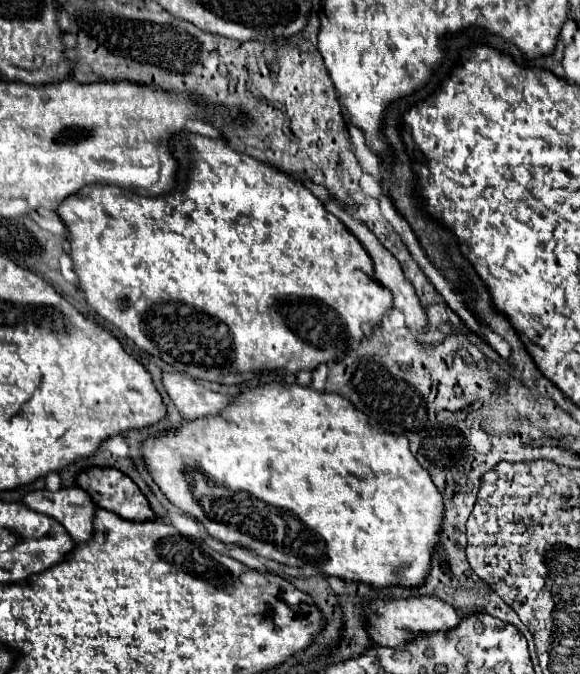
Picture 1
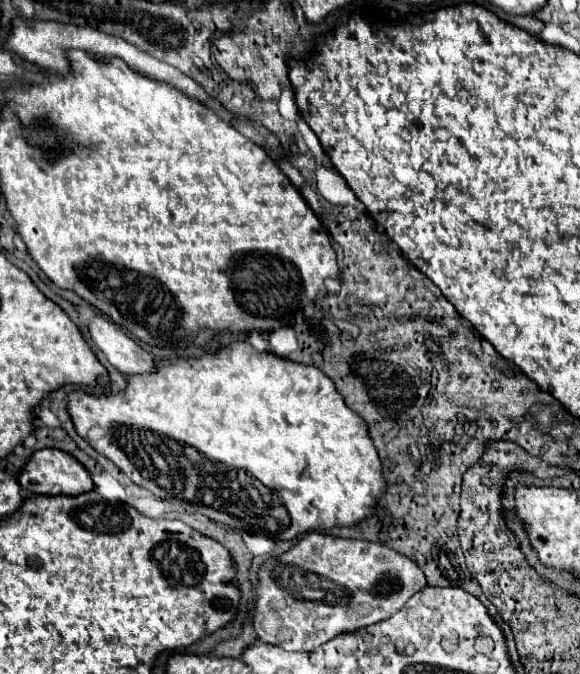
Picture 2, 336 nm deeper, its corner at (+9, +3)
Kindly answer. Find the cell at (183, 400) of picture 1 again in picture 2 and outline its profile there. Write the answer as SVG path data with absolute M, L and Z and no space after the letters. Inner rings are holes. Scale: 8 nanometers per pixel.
M95 316L89 324L93 342L105 352L107 360L127 376L155 372L155 360L137 342L133 342L121 328L103 316Z

